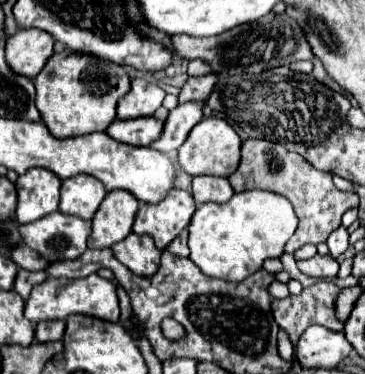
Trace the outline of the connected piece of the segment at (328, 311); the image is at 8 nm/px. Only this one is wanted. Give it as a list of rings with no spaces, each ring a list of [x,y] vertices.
[[[320,281],[312,287],[306,287],[300,295],[274,299],[272,315],[276,323],[288,333],[294,345],[298,337],[304,333],[304,329],[314,323],[332,327],[334,331],[342,331],[344,323],[336,317],[336,311],[334,311],[338,293],[340,289],[336,283]]]

